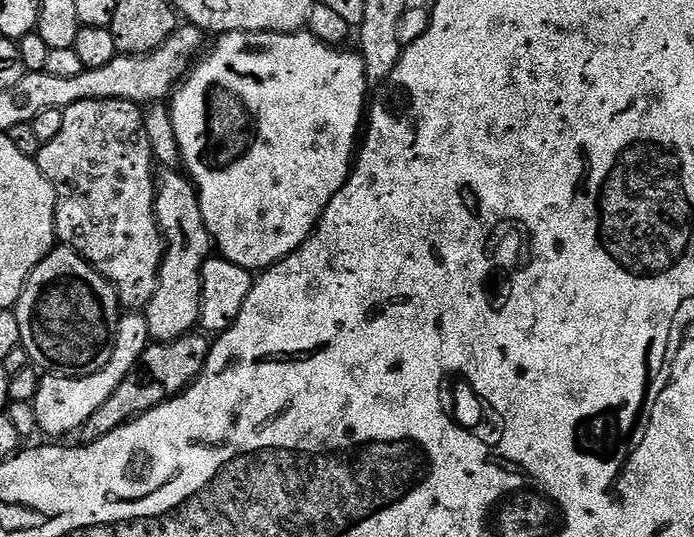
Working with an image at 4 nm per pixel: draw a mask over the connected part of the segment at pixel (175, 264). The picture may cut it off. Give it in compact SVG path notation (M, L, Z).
M185 182L181 188L159 189L156 198L156 221L164 236L166 251L160 266L160 281L146 309L148 335L153 341L165 344L188 335L200 323L200 291L202 266L214 252L212 236L206 230L196 189Z

